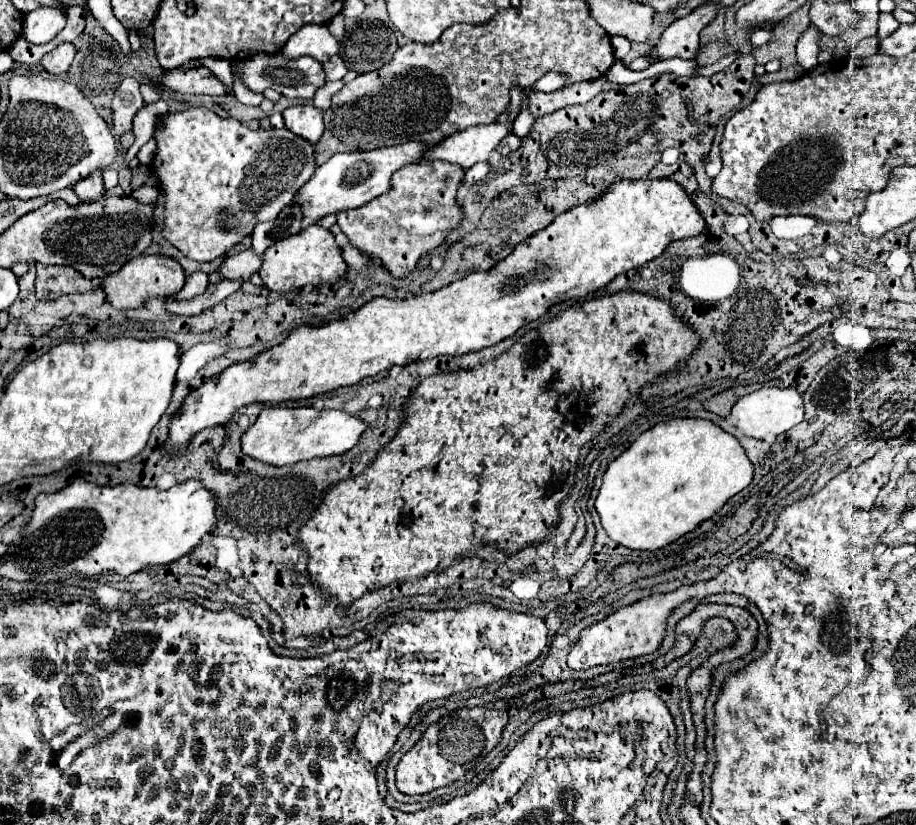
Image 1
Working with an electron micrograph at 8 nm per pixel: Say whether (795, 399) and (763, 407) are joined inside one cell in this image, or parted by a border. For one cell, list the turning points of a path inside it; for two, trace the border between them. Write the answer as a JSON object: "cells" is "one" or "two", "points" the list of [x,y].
{"cells":"one","points":[[779,399]]}

